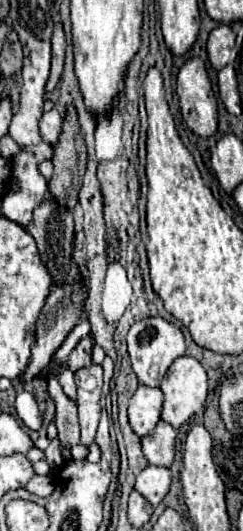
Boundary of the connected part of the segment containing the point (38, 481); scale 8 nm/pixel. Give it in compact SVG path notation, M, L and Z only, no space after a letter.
M33 476L27 482L25 490L31 494L37 494L37 496L49 496L53 492L53 480L49 476Z

